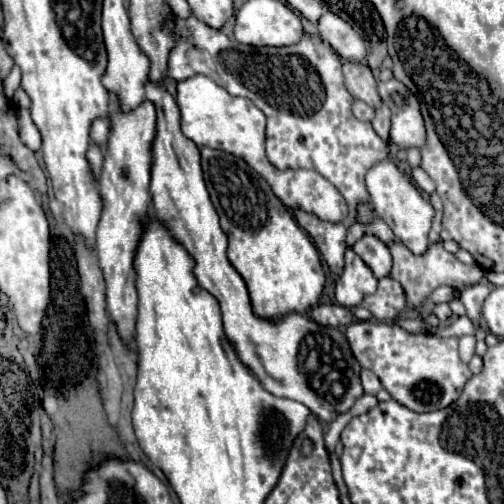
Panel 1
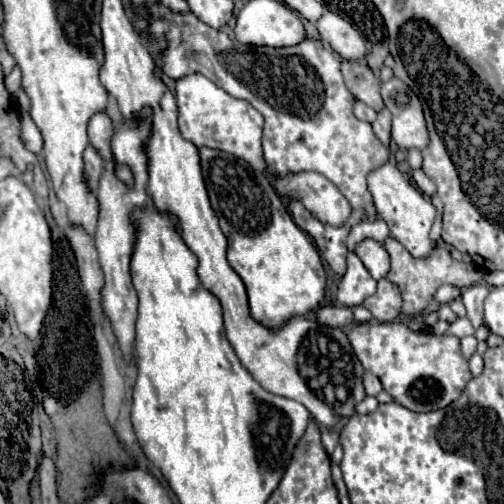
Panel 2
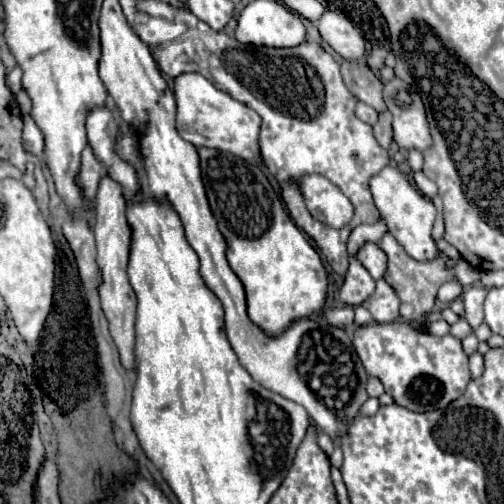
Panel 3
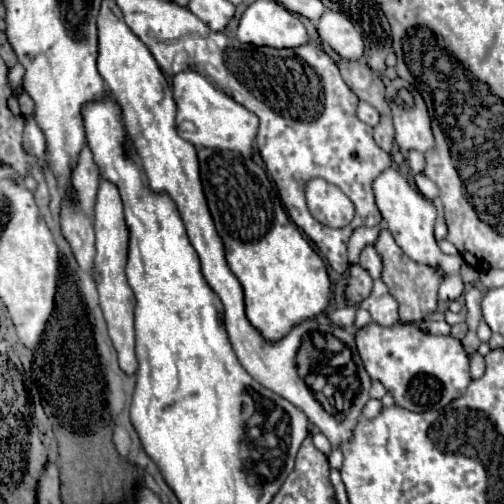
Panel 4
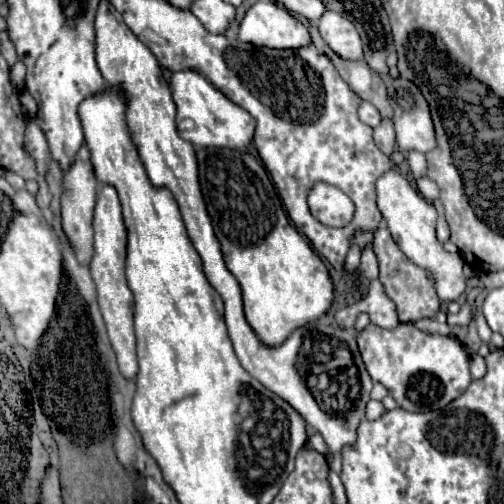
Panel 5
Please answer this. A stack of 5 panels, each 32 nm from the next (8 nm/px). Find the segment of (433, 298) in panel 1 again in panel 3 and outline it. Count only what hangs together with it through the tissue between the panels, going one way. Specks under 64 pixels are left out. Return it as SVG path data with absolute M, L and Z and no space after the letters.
M448 282L448 284L442 284L440 286L440 290L438 290L438 300L440 302L444 302L444 304L448 304L448 302L452 302L452 300L456 300L456 298L460 298L460 294L462 294L462 286L460 284L456 284L456 282Z

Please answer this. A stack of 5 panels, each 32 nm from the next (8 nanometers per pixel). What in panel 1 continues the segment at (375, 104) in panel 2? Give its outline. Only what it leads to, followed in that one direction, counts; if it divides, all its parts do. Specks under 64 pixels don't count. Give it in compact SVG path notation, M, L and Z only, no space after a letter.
M344 62L342 66L344 72L344 84L346 90L364 102L368 102L372 108L380 104L380 96L376 92L376 80L372 76L372 70L366 64L360 62Z

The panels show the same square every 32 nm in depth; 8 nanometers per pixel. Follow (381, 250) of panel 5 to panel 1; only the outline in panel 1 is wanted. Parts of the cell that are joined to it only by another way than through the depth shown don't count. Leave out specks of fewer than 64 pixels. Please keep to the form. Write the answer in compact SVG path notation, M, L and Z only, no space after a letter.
M402 242L392 244L390 252L392 252L392 258L394 258L394 266L392 266L390 278L398 280L404 286L406 298L408 298L408 306L406 308L420 306L426 300L426 296L438 286L452 286L456 290L464 290L464 288L468 288L468 286L472 286L472 284L476 284L476 282L480 282L484 278L480 266L462 264L454 254L444 250L444 246L440 242L430 244L424 254L410 252Z

